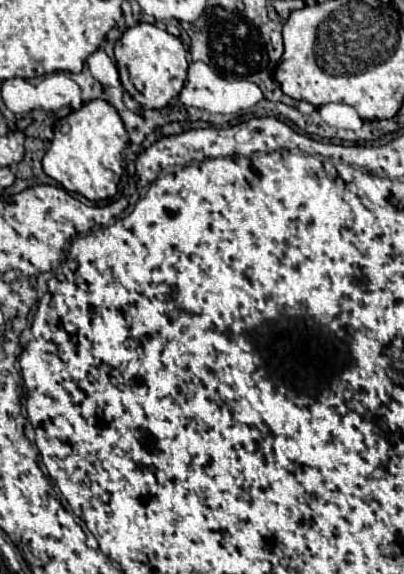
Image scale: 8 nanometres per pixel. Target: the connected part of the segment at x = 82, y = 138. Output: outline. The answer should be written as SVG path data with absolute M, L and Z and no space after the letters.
M91 100L81 110L71 112L55 124L55 136L43 158L43 170L67 192L83 194L99 202L117 194L117 184L125 168L123 150L129 144L119 112L105 100Z

